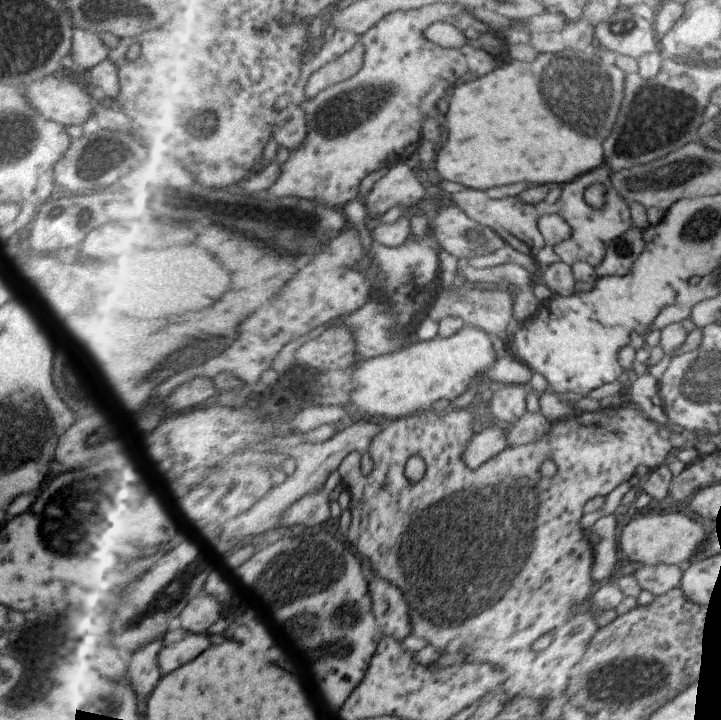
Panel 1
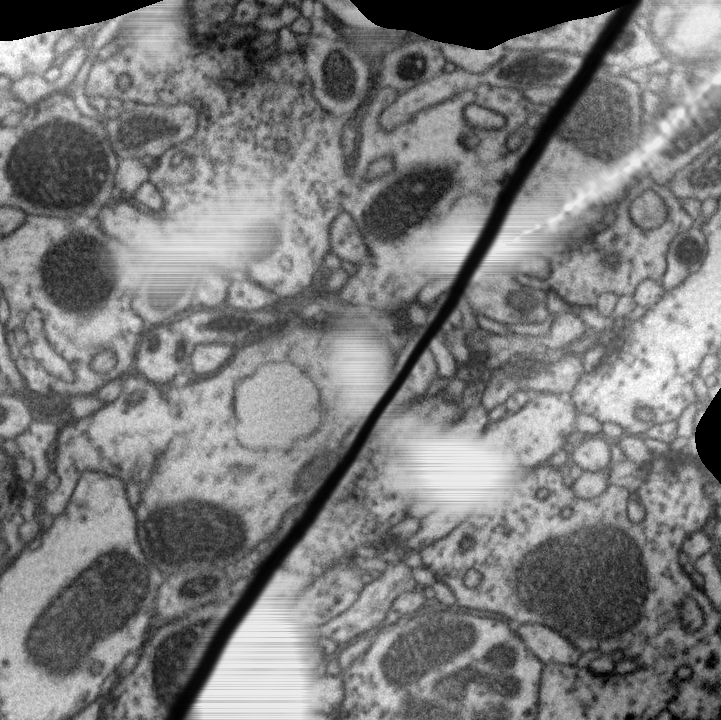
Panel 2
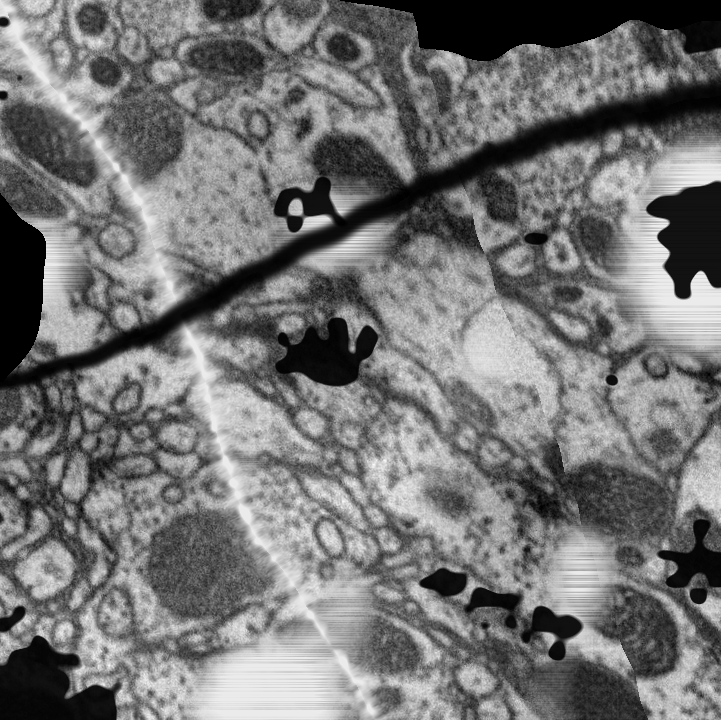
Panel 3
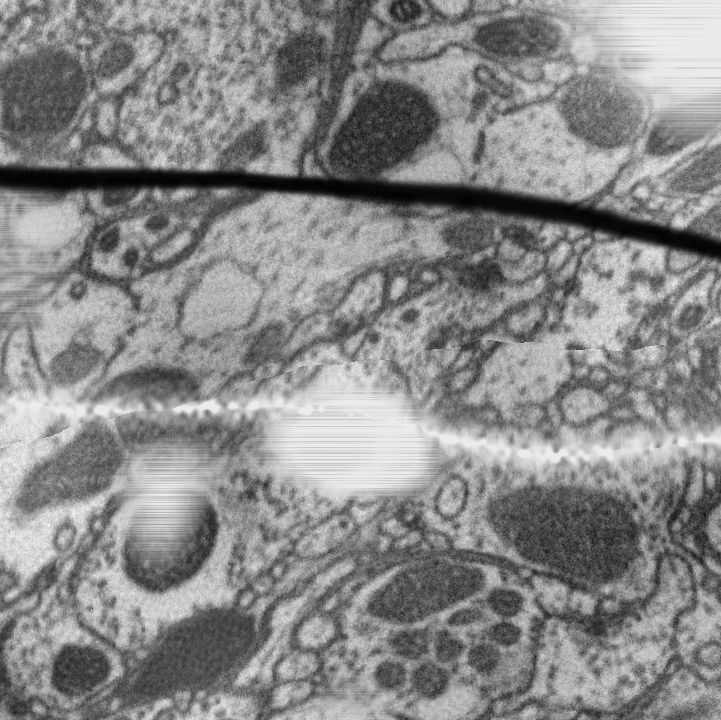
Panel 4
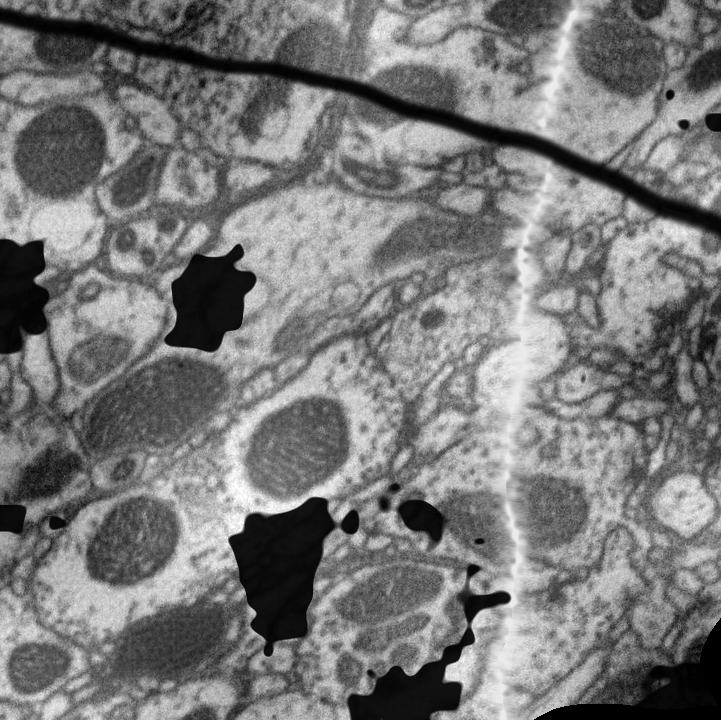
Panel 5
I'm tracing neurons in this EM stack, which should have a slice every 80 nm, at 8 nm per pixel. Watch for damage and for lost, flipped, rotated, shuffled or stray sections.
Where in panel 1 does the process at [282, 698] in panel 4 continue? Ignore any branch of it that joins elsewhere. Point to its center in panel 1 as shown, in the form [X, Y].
[179, 648]

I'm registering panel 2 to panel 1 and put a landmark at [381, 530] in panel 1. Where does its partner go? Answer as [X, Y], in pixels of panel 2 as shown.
[491, 590]

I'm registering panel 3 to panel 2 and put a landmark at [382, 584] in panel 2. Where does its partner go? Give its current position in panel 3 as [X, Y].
[415, 575]

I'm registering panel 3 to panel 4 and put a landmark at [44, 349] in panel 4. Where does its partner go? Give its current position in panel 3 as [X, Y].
[691, 427]

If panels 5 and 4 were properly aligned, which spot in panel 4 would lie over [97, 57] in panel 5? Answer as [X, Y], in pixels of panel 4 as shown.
[75, 114]

